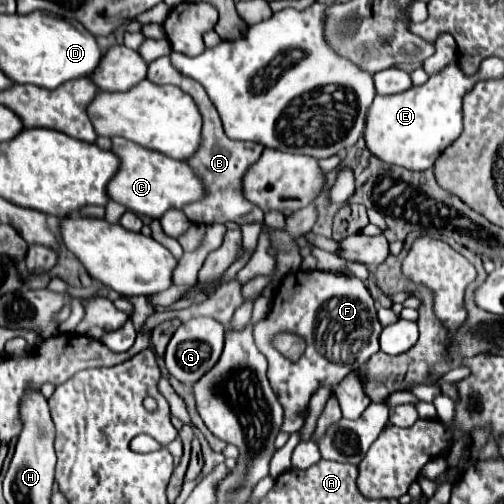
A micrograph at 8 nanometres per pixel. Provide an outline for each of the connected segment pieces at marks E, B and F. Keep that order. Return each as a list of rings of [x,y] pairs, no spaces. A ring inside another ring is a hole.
[[[433,77],[403,93],[375,95],[365,121],[367,149],[377,159],[403,169],[429,169],[463,131],[461,97],[463,87],[459,87],[459,81],[433,81]]]
[[[159,57],[157,61],[149,63],[147,79],[157,83],[157,85],[177,85],[177,87],[181,87],[187,95],[193,97],[193,101],[199,107],[199,113],[203,117],[201,145],[195,151],[195,155],[189,157],[185,163],[205,183],[205,197],[201,197],[199,201],[193,201],[193,203],[183,207],[183,213],[187,215],[187,219],[191,223],[197,223],[197,225],[213,225],[213,223],[227,223],[227,221],[235,221],[239,225],[263,223],[263,211],[259,211],[255,205],[251,205],[251,203],[247,203],[247,199],[243,199],[241,177],[245,175],[247,167],[251,163],[255,163],[255,159],[259,159],[259,155],[265,147],[259,145],[259,143],[249,143],[249,141],[231,141],[225,135],[225,131],[221,127],[221,119],[217,115],[217,109],[211,103],[211,99],[207,97],[205,89],[195,79],[189,79],[189,77],[177,73],[167,57]]]
[[[299,269],[285,275],[279,283],[269,315],[253,325],[255,345],[269,363],[267,379],[285,411],[281,431],[297,433],[303,427],[301,413],[307,409],[311,395],[323,385],[335,387],[347,373],[363,367],[369,357],[379,351],[379,333],[381,323],[373,299],[361,279],[317,269]],[[279,331],[297,333],[307,341],[307,351],[299,361],[287,361],[287,357],[273,349],[271,339]]]

